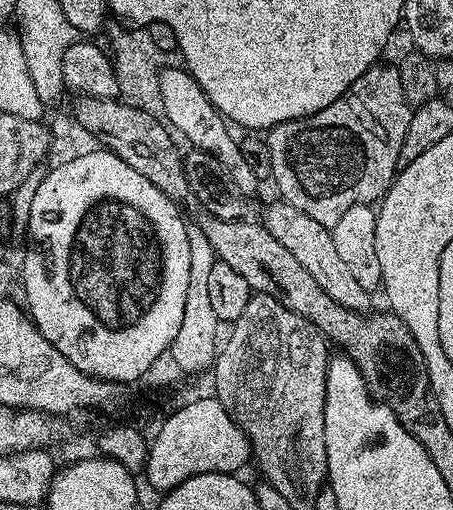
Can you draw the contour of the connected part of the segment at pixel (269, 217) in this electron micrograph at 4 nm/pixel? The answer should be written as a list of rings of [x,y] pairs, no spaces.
[[[276,199],[276,202],[265,211],[262,224],[270,231],[270,235],[274,235],[274,239],[278,239],[278,243],[282,243],[282,247],[286,247],[286,251],[290,251],[290,255],[294,255],[294,259],[298,259],[298,263],[302,263],[302,267],[306,267],[306,271],[310,271],[310,275],[326,291],[326,295],[330,295],[342,307],[353,309],[355,313],[367,314],[373,308],[373,294],[363,289],[355,281],[354,275],[350,275],[346,263],[342,263],[337,249],[334,248],[329,226],[310,219],[310,215],[298,211],[298,207],[288,204],[283,199]]]

